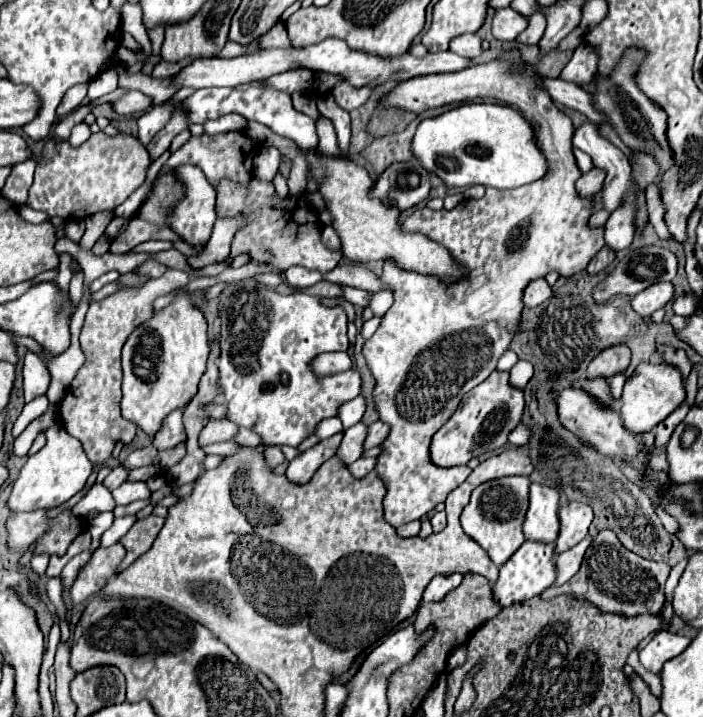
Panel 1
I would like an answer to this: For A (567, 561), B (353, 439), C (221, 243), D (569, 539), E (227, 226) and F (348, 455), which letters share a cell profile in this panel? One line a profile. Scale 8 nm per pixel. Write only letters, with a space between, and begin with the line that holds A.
A
B F
C E
D

